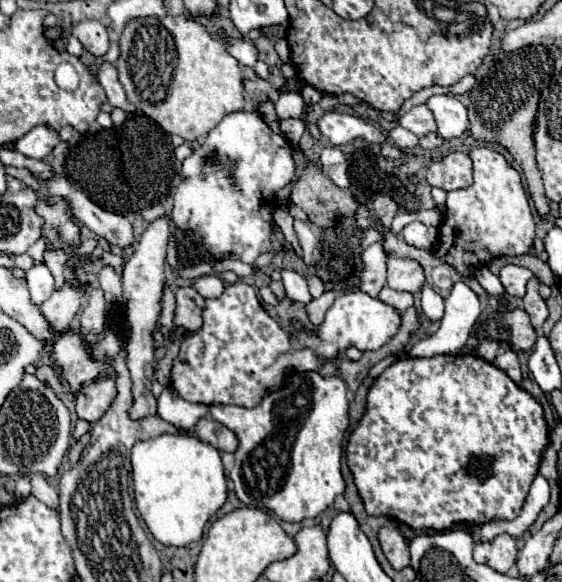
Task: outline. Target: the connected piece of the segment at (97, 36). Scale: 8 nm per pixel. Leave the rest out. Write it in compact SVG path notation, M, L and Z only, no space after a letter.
M83 20L83 22L77 22L71 30L71 34L83 44L83 48L87 52L91 52L93 56L101 56L107 52L109 48L109 36L107 36L107 30L101 22L97 20Z

